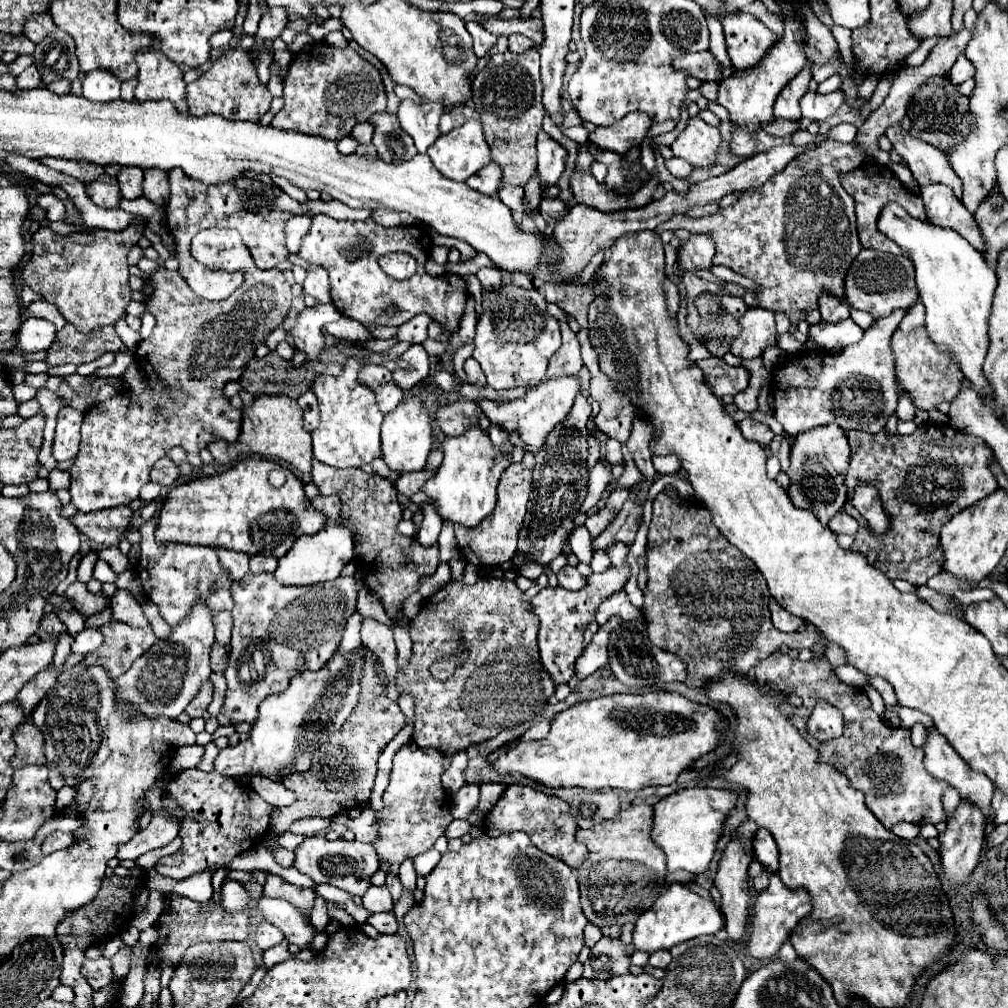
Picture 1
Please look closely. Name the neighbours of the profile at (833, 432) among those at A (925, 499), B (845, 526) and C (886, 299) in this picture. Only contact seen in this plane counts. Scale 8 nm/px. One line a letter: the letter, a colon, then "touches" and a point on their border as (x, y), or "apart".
A: touches (849, 446)
B: touches (833, 516)
C: apart

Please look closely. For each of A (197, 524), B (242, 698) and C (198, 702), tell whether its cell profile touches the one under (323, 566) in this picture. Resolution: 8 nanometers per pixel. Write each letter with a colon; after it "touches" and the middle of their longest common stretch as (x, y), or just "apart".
A: touches (299, 537)
B: touches (301, 585)
C: apart

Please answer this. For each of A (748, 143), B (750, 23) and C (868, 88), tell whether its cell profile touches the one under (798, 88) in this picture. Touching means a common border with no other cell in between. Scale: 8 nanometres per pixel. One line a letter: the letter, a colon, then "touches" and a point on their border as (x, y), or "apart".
A: touches (785, 86)
B: apart
C: apart

